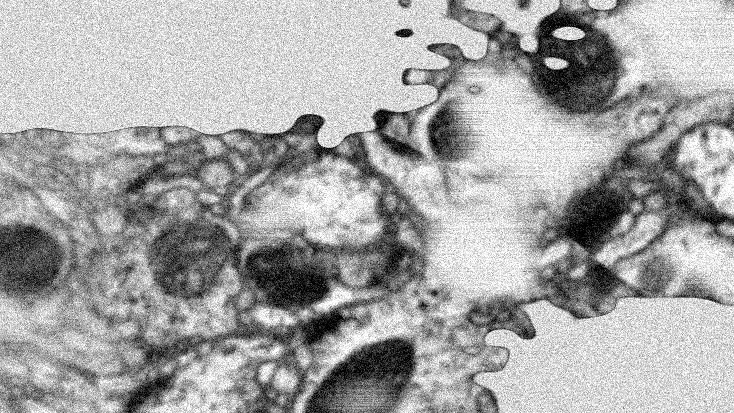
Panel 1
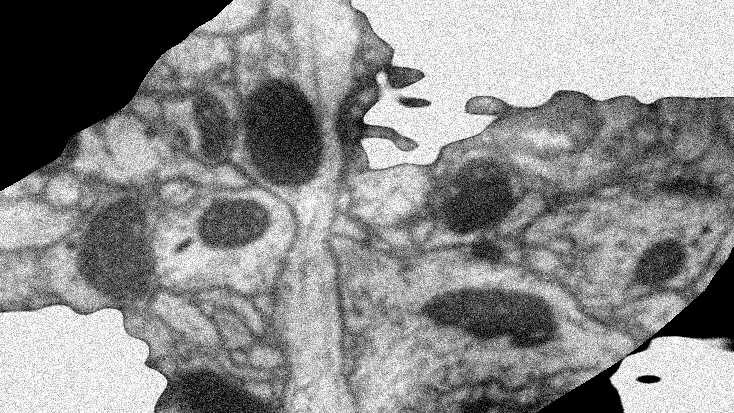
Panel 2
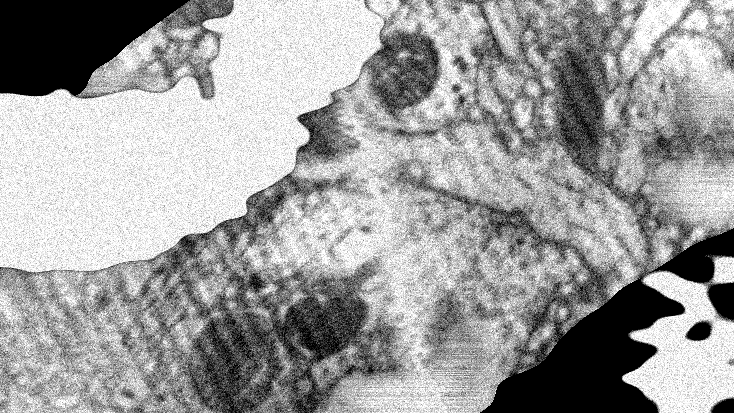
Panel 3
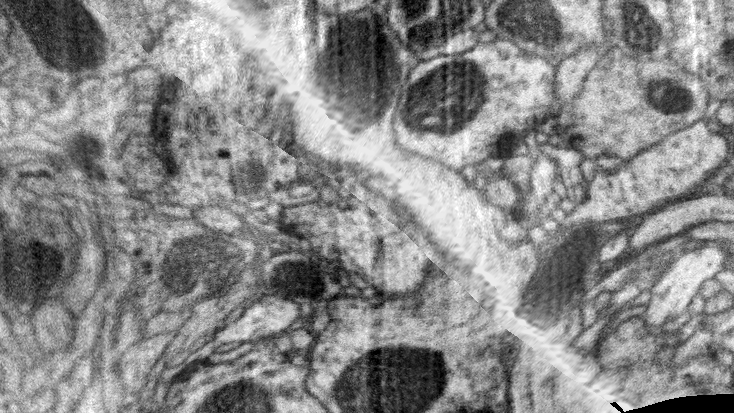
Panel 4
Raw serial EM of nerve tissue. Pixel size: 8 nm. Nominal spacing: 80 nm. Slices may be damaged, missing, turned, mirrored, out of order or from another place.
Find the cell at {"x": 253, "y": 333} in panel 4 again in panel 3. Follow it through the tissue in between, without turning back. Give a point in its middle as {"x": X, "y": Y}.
{"x": 327, "y": 371}

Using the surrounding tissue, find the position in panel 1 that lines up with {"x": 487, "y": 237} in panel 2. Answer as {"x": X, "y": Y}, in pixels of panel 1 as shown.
{"x": 307, "y": 317}

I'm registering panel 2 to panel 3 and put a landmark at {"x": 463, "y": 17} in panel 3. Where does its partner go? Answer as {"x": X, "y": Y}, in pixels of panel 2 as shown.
{"x": 167, "y": 268}

